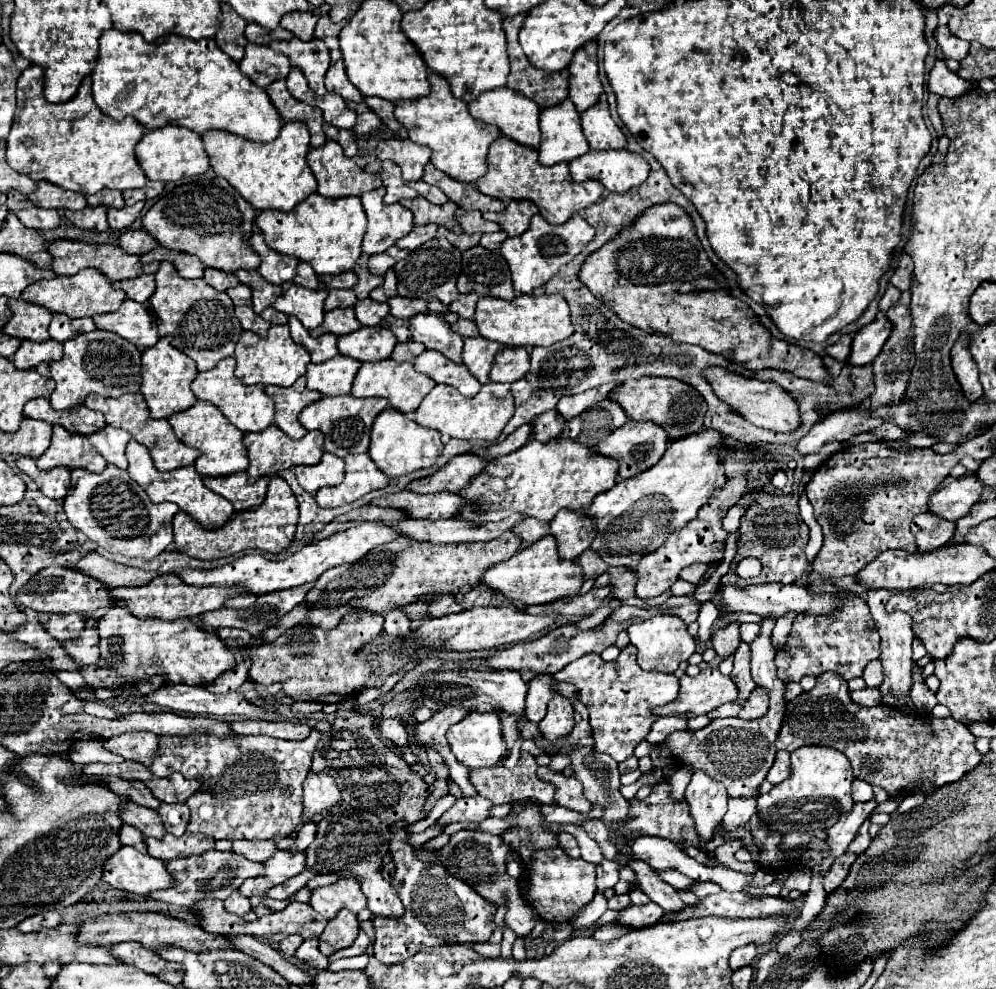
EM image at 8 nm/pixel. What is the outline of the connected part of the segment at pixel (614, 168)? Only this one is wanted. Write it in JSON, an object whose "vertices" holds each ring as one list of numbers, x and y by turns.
{"vertices":[[627,149,587,151,569,163,571,177,575,181,595,179,601,181,613,193,627,193,639,187,649,177,649,163]]}

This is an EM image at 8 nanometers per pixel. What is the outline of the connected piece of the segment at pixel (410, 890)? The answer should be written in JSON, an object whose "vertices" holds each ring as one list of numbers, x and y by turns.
{"vertices":[[397,821,391,825,391,845,389,851,395,863,393,887,405,907,405,915,399,919,385,919,373,915,375,927,375,957,385,963,403,963,407,957,419,953,423,947,435,947,443,943,483,943,495,931,493,915,497,905,475,895,471,885,447,875,441,863,435,863,435,851,425,851,423,847,409,845,409,823]]}

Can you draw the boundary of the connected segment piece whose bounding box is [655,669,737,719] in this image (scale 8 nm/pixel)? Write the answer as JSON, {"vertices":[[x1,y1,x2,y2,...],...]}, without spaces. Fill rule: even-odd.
{"vertices":[[705,669,697,677,683,675,679,681,681,681,679,697,673,703,667,703,663,707,655,707,655,715,657,717,683,717,683,719,689,719,689,717,705,715,705,713,717,709,719,705,737,699,737,685,733,683,731,677,721,675,719,669]]}

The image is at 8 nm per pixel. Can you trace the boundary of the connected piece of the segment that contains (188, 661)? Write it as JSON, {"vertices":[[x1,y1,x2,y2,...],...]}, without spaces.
{"vertices":[[115,605,99,619,99,635,101,635,101,659,103,659,99,663,111,665,125,679,149,679,151,675,161,675,167,677,169,683,205,685,205,683,213,683,219,675,235,667,235,657,225,647,225,643,215,633,199,629,191,619,175,619,175,621,145,619,143,621,129,615,123,607]]}

